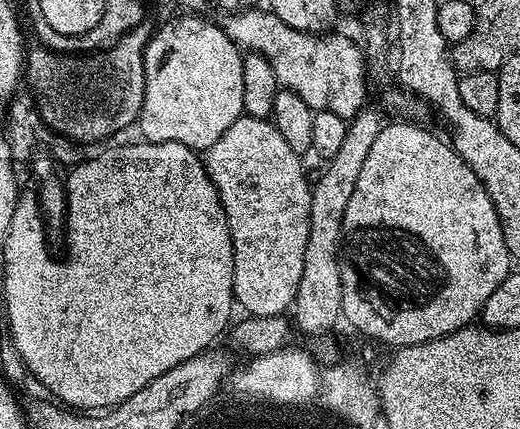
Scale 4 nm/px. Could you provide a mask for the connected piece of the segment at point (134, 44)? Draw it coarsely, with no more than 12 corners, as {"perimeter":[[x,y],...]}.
{"perimeter":[[144,20],[112,48],[34,44],[24,82],[41,125],[78,144],[133,127]]}

